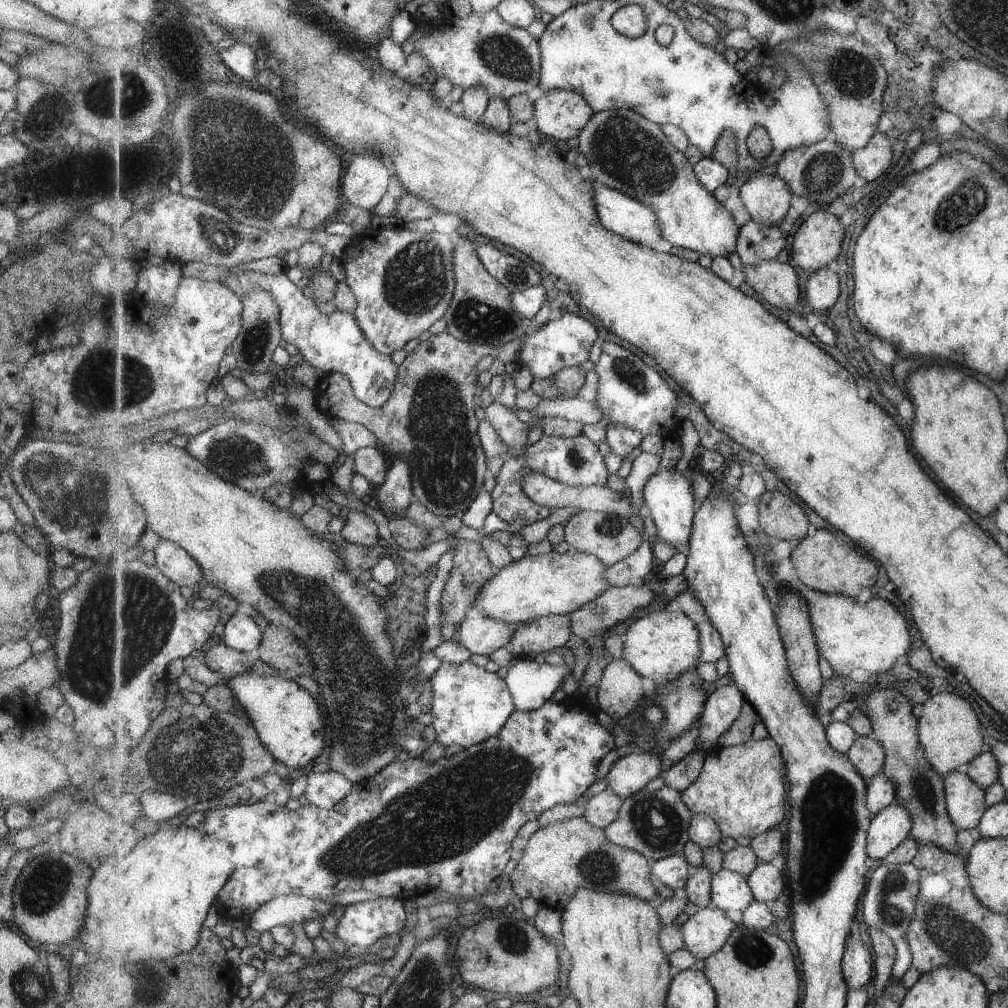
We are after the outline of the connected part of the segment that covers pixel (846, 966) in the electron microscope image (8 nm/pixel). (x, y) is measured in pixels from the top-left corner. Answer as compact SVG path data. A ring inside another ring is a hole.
M851 938L848 941L844 959L842 960L842 973L851 991L865 990L873 978L873 963L871 952L863 942Z

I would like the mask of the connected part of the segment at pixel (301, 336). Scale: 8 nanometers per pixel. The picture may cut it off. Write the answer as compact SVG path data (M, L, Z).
M231 271L222 280L243 300L251 289L265 289L272 293L280 308L282 337L292 343L307 361L323 374L346 374L359 399L374 407L383 406L391 397L398 379L398 368L391 358L380 353L366 337L355 315L335 311L327 315L314 298L307 298L303 290L284 273L263 274L259 271Z

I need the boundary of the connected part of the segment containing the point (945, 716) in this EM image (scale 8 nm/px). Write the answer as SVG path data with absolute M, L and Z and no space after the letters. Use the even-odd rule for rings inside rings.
M932 696L923 705L919 722L918 733L921 744L925 747L927 760L943 778L950 772L964 769L986 749L983 724L975 714L973 706L963 696Z

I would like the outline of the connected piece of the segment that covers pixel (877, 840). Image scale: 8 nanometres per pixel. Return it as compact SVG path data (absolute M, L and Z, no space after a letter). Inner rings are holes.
M895 802L874 815L868 830L868 853L871 860L884 860L906 838L914 827L911 811Z

